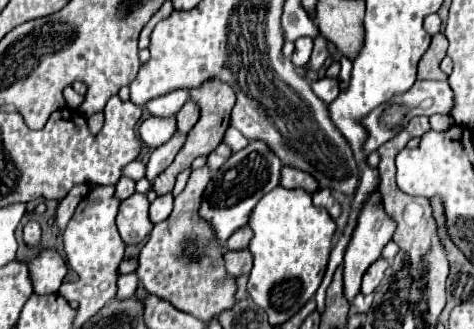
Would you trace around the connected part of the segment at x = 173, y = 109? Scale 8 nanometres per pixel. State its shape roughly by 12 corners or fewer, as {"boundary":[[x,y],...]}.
{"boundary":[[171,91],[145,107],[153,117],[171,117],[185,105],[189,93]]}

